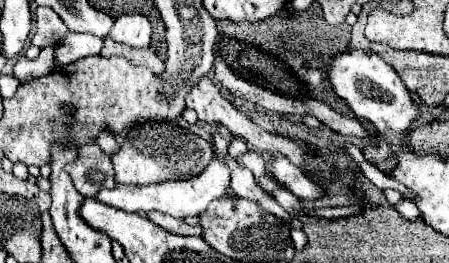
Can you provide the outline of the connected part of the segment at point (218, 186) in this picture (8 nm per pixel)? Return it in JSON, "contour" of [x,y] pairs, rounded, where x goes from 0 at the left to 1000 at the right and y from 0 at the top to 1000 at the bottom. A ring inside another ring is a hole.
{"contour":[[[474,608],[457,654],[425,684],[372,684],[354,700],[332,700],[332,707],[269,707],[261,700],[252,722],[225,722],[212,760],[278,798],[278,806],[305,806],[305,814],[327,814],[336,798],[354,798],[363,814],[376,814],[385,829],[416,829],[416,821],[443,821],[470,760],[497,753],[506,715],[510,715],[510,631],[501,616]]]}

